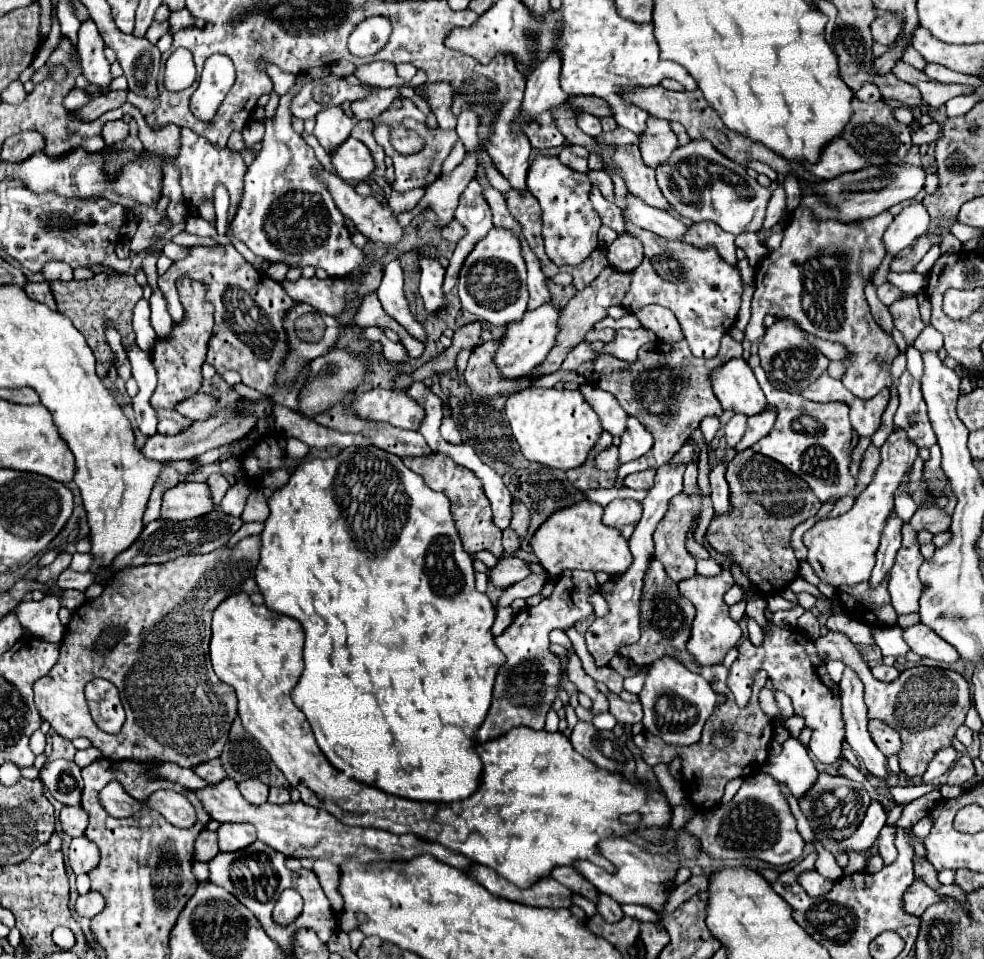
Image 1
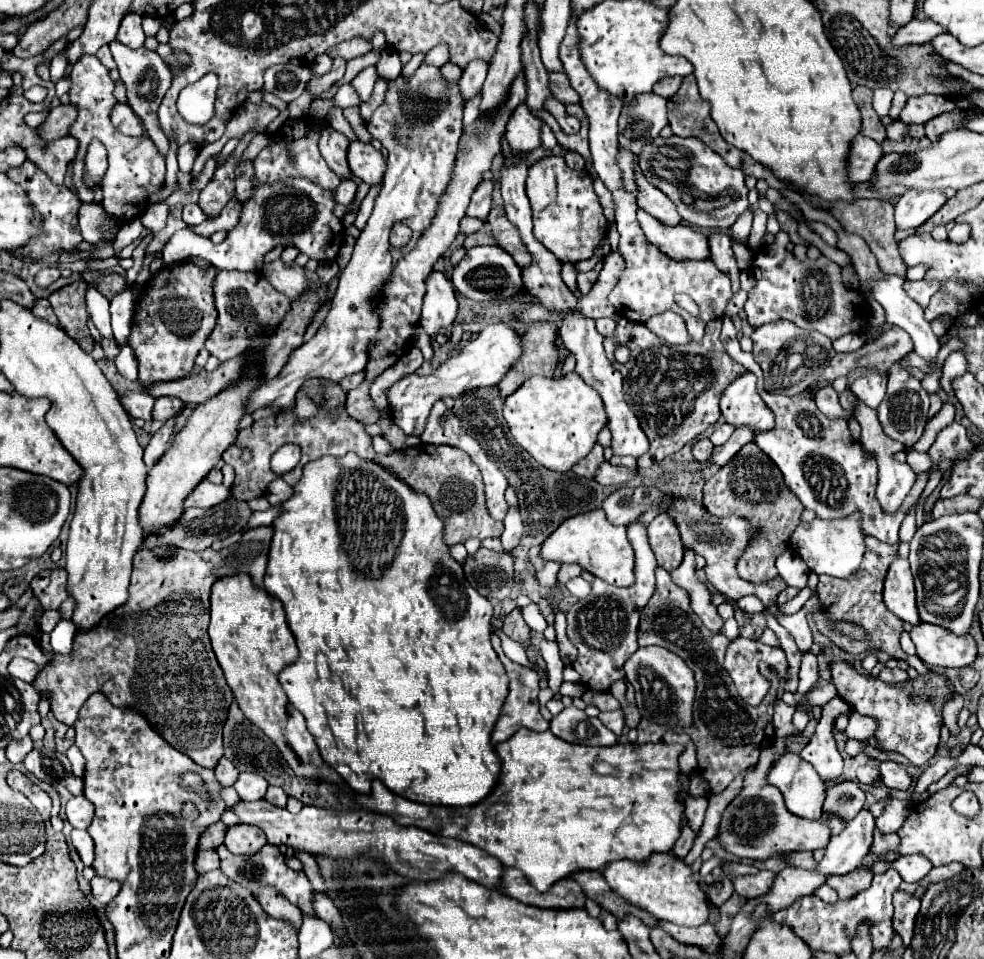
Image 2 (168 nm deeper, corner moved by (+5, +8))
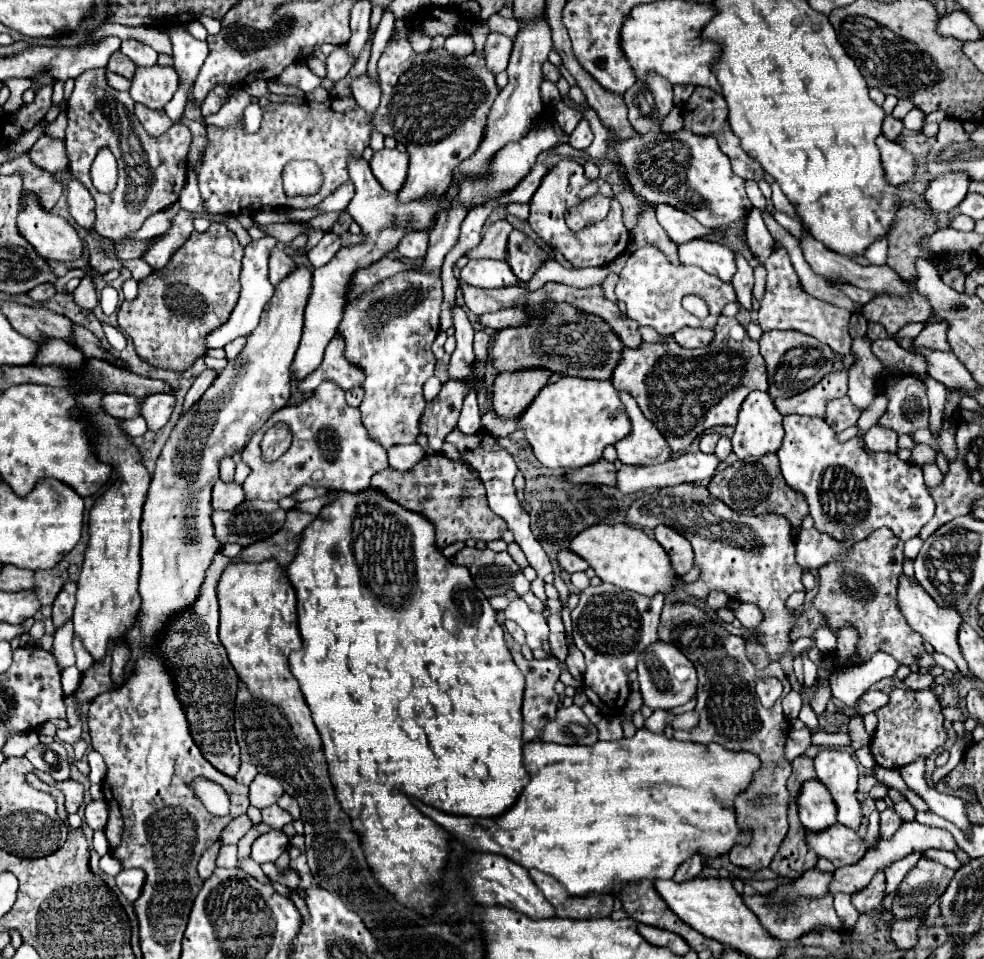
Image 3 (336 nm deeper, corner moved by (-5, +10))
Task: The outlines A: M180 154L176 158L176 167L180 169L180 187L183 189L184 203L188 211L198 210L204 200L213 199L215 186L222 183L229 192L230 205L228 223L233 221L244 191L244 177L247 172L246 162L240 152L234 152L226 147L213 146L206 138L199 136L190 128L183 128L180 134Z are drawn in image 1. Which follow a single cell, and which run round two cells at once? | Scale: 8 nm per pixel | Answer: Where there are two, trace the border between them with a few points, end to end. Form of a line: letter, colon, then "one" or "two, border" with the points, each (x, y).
A: one

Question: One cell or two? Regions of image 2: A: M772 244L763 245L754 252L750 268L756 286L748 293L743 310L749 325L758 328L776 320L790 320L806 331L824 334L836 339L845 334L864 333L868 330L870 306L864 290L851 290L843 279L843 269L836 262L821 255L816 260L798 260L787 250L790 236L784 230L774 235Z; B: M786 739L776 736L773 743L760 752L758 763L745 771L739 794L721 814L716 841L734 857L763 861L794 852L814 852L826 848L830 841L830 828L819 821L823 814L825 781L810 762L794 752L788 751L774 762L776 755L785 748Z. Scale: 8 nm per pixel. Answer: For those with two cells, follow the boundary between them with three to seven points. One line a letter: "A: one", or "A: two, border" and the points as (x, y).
A: one
B: two, border (774, 762), (770, 766), (767, 780), (779, 791), (784, 805), (796, 815), (818, 821)

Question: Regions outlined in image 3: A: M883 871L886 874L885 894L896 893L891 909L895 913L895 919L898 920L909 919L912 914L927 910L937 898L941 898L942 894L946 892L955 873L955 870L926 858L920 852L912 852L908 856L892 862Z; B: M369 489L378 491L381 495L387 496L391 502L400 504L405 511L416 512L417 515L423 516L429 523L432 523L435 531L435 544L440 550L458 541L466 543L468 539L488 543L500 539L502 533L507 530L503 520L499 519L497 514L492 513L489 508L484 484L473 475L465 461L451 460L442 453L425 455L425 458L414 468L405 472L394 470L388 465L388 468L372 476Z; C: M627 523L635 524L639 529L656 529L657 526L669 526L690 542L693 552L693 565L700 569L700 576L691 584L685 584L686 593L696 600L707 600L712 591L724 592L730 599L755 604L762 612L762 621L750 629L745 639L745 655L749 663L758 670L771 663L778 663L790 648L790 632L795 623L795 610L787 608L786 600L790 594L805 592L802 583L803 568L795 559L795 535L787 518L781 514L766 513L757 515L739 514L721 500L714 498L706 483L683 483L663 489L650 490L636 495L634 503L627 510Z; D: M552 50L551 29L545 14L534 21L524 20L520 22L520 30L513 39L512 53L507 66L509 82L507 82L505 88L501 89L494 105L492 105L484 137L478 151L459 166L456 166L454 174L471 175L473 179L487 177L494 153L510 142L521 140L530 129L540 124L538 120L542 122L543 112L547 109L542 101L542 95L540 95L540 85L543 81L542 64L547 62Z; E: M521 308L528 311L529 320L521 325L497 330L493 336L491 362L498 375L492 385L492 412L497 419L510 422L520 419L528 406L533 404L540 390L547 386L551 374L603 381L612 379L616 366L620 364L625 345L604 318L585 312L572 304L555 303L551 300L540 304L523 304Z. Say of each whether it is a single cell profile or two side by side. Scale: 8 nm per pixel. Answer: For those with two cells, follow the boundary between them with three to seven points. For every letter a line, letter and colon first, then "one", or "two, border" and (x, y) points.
A: two, border (922, 854), (901, 880), (895, 892)
B: one
C: one
D: one
E: two, border (498, 373), (537, 367), (548, 370), (551, 373)

